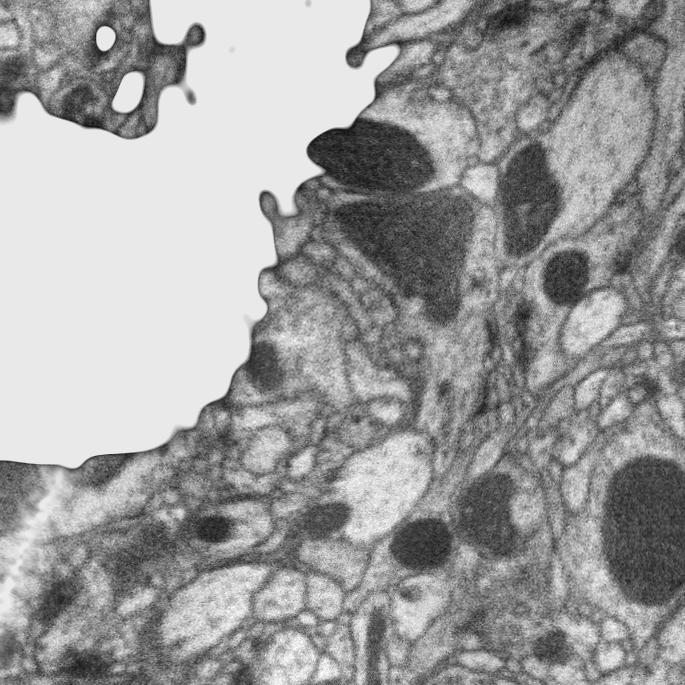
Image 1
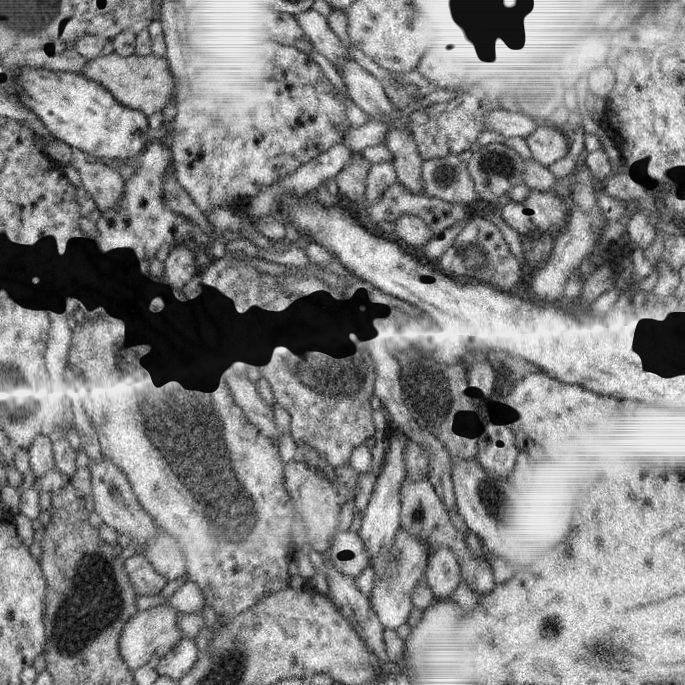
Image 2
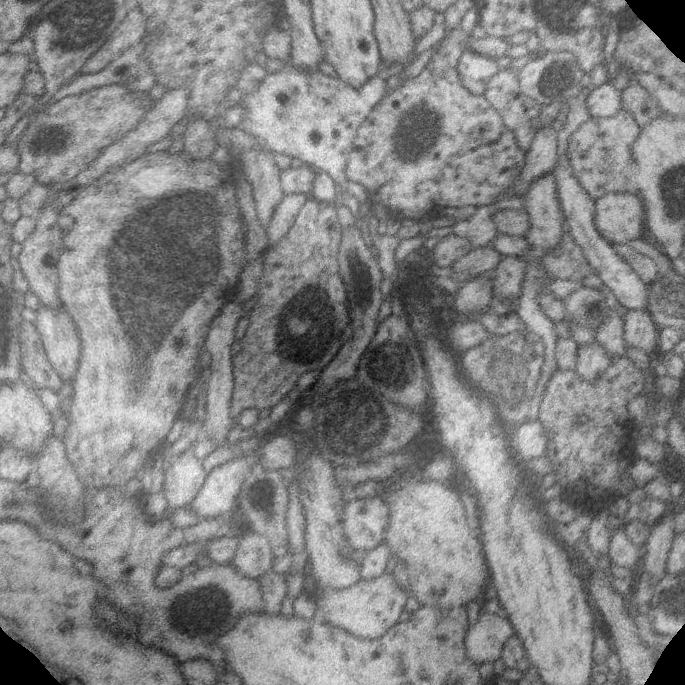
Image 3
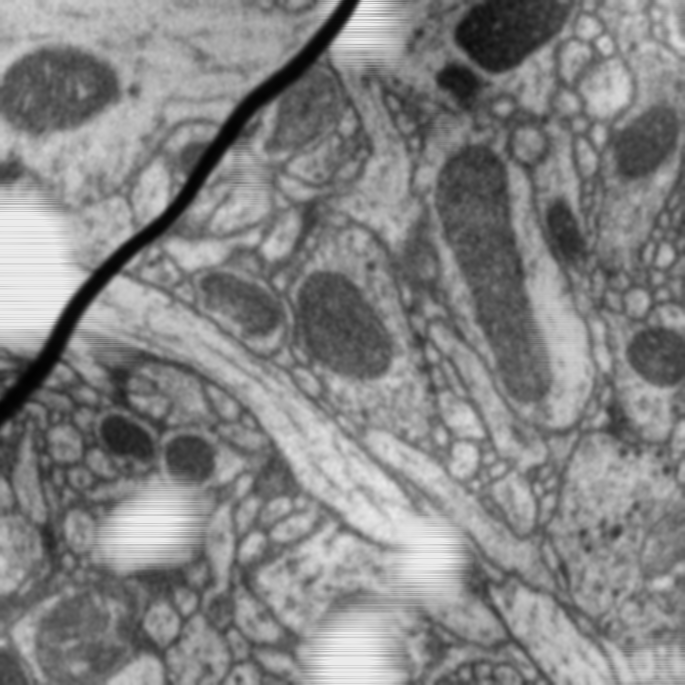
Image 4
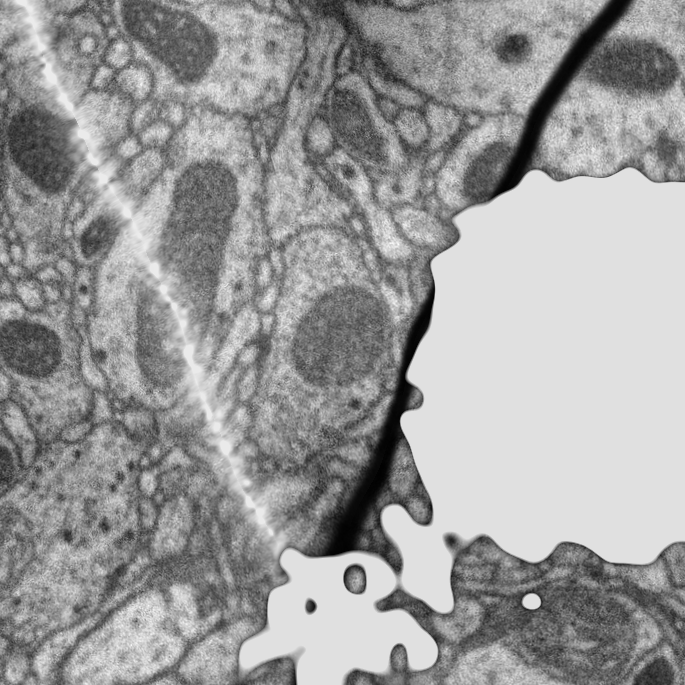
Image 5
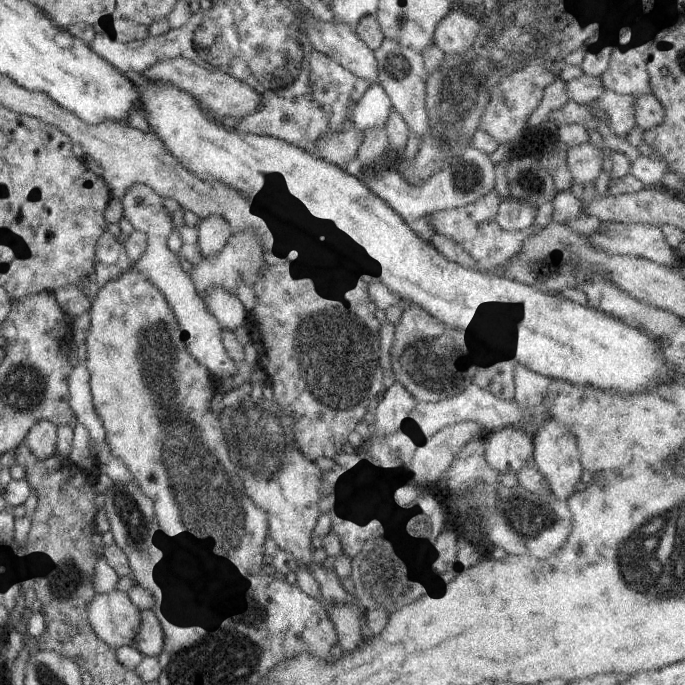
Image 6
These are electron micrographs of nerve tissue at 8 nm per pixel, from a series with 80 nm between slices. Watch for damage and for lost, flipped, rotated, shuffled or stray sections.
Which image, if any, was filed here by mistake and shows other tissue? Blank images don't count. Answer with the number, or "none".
1

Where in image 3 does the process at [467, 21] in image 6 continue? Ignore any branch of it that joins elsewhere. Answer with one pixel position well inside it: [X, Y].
[620, 215]

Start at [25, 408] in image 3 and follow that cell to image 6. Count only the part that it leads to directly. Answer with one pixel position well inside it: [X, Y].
[112, 616]

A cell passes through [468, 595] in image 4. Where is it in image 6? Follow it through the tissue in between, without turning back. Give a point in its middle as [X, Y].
[216, 91]

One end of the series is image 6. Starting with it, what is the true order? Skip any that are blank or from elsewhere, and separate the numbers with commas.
6, 4, 5, 2, 3

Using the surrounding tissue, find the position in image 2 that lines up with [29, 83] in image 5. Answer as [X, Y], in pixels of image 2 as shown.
[73, 679]

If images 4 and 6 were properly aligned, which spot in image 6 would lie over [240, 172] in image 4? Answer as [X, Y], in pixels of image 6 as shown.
[437, 493]

